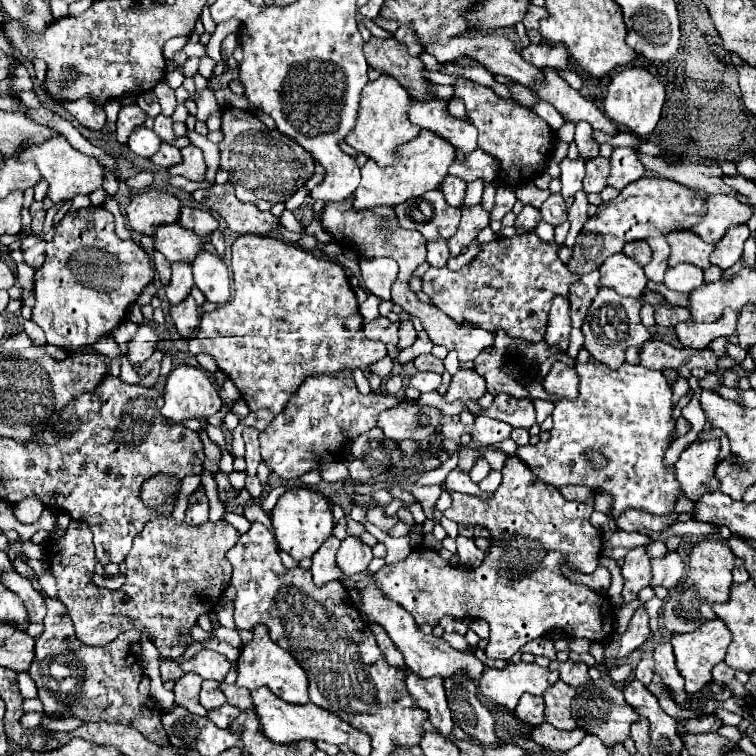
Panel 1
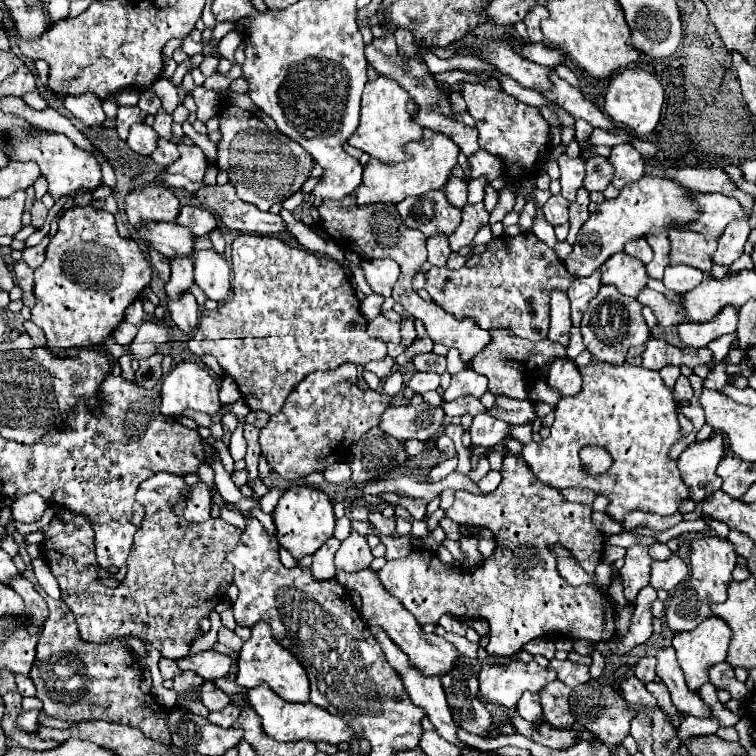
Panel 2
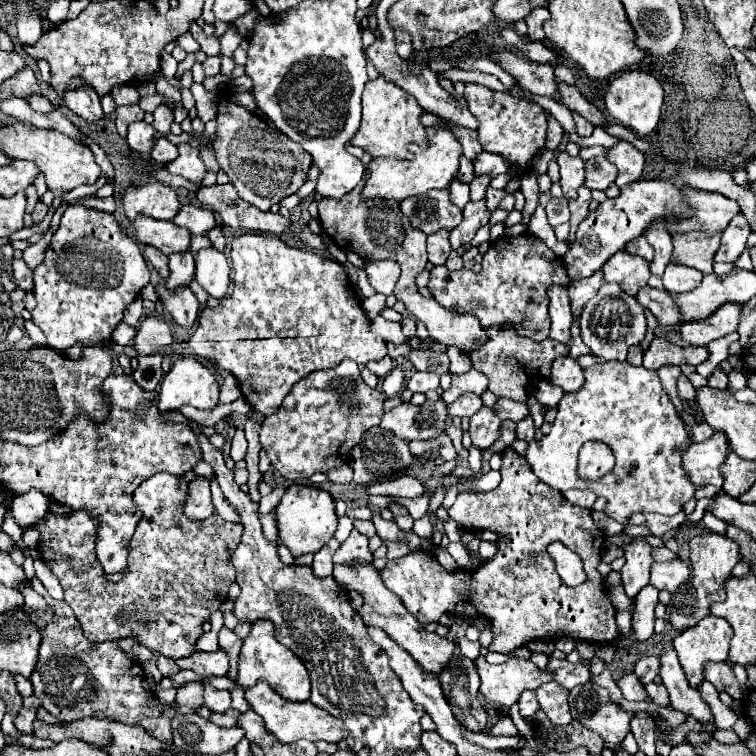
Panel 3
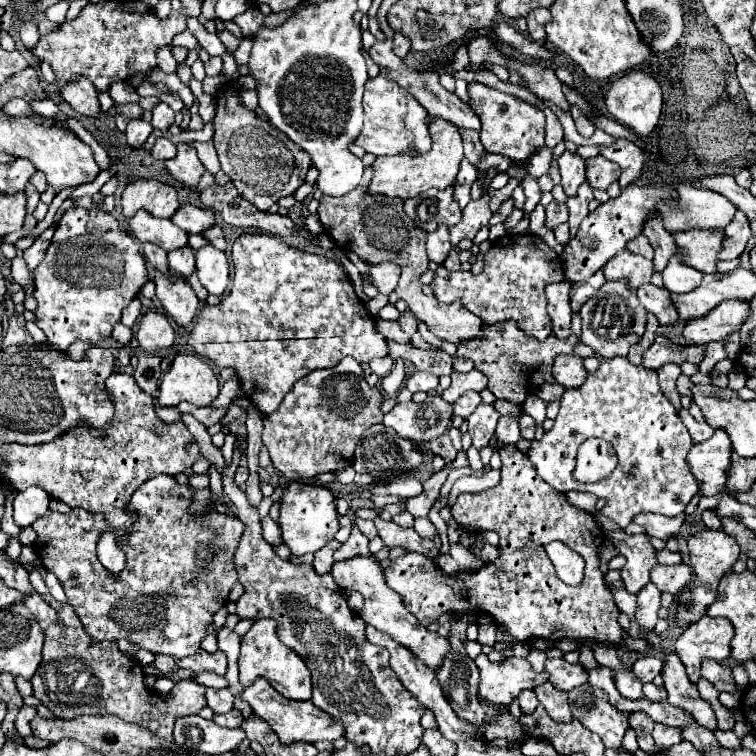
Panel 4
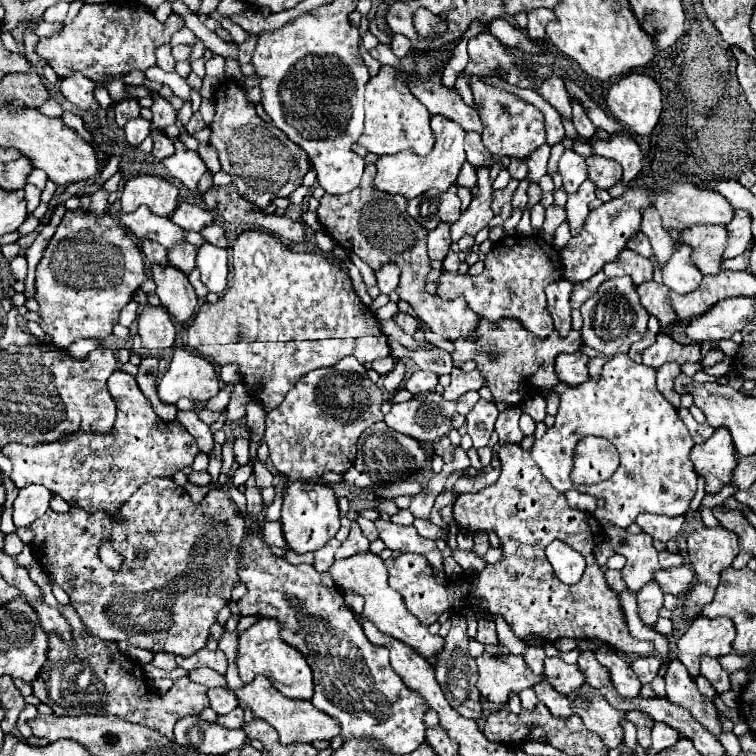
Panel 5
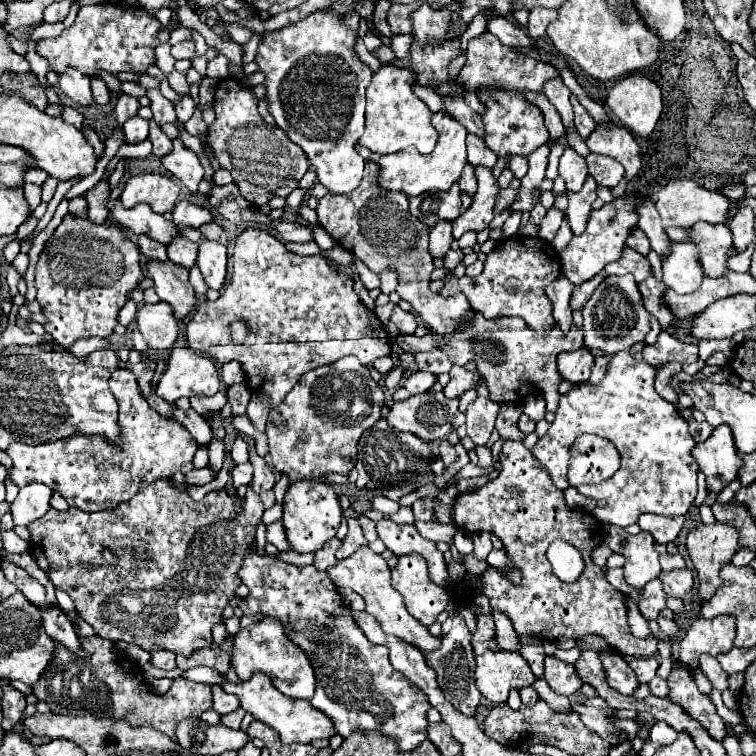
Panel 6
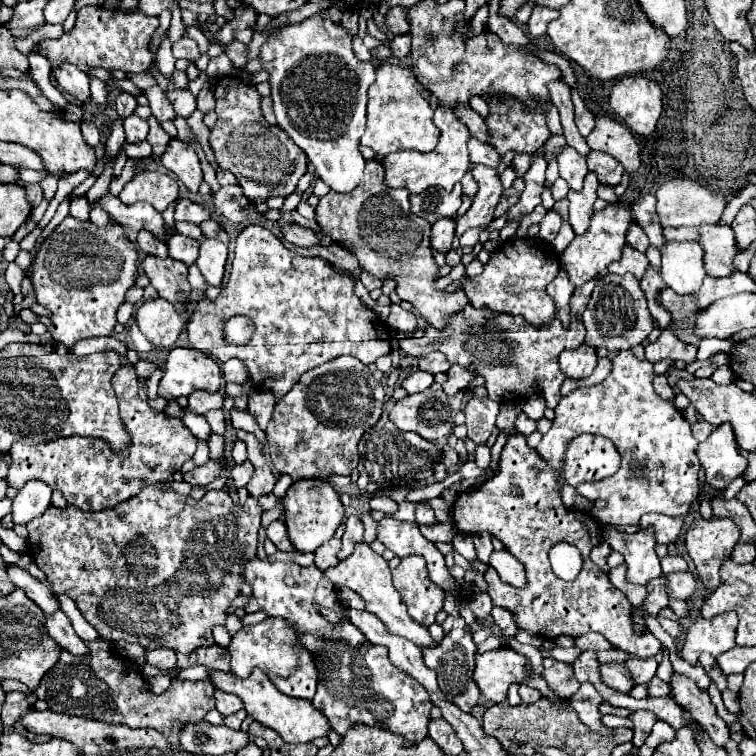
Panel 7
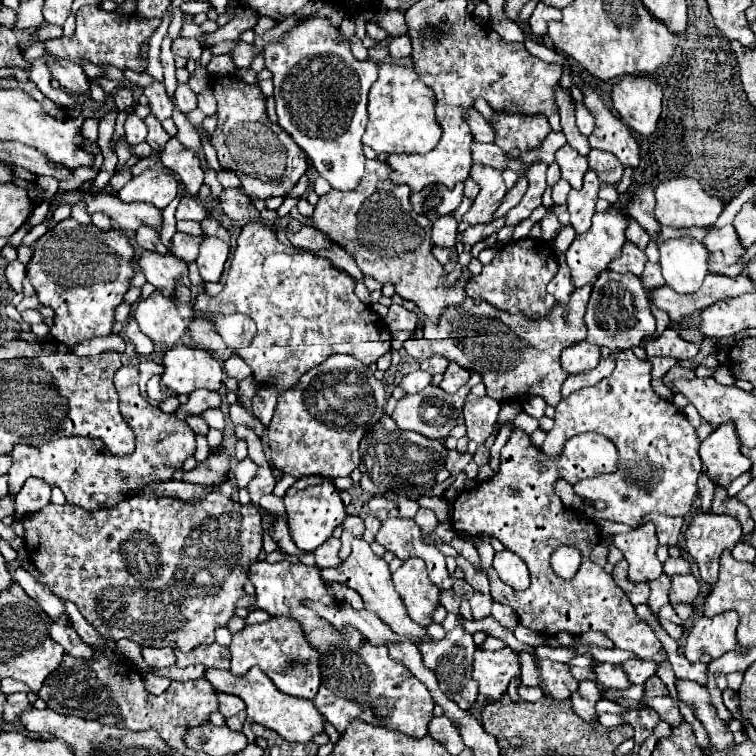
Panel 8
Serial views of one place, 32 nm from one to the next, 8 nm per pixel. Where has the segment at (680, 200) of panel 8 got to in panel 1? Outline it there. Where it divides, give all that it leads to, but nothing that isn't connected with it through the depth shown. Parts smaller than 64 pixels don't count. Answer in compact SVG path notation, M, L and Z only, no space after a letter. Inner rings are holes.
M722 194L708 196L706 206L708 214L698 226L694 226L694 232L704 242L710 244L716 244L728 232L728 228L736 224L746 224L754 212L752 206L736 200L734 196L722 196Z

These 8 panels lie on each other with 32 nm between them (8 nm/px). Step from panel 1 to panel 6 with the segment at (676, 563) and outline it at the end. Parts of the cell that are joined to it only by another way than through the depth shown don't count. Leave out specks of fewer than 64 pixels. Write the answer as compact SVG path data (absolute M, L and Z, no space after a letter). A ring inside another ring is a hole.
M690 568L662 572L658 580L662 582L664 592L670 596L676 596L676 598L684 598L694 588L694 576L692 576Z

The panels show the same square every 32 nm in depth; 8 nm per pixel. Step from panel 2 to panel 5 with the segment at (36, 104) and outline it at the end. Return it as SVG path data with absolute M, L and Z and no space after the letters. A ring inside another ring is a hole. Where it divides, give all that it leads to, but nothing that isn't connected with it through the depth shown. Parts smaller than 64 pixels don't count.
M48 99L42 106L37 108L42 114L48 117L61 117L63 110L53 99Z

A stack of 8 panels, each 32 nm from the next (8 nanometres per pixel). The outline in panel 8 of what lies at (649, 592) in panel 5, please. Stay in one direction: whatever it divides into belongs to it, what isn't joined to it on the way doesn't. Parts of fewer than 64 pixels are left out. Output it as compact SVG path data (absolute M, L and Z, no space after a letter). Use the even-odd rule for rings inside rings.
M662 574L660 578L650 582L650 598L648 598L646 606L650 608L652 614L656 614L662 606L668 604L668 588L670 588L670 578L666 574Z

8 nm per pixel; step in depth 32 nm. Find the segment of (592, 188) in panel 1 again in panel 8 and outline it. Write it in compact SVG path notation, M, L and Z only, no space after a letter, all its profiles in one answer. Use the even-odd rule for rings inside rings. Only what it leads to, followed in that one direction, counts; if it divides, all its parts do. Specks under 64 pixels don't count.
M590 150L588 154L588 166L590 170L594 170L598 174L598 178L602 182L608 184L618 184L622 178L622 164L620 160L616 160L616 156L610 156L608 152L600 152L600 150Z

